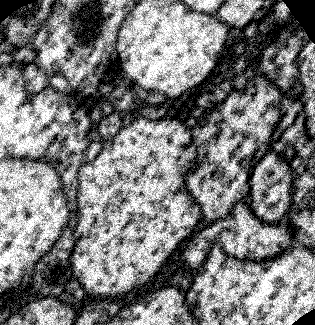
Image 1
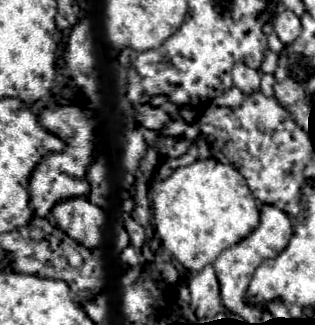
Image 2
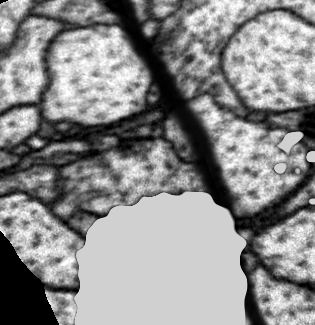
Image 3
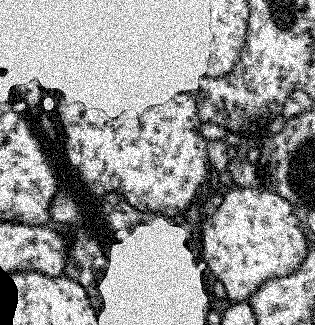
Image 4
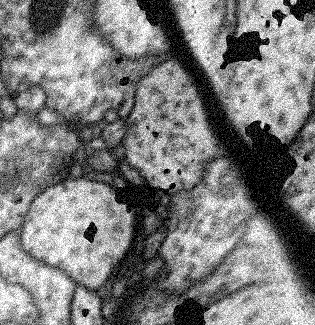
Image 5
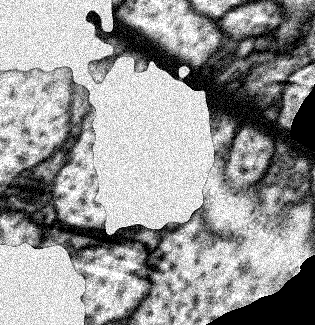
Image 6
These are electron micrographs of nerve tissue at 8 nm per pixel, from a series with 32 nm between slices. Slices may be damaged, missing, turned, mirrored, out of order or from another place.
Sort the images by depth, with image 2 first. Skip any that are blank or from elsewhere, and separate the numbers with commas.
2, 5, 1, 6, 3, 4

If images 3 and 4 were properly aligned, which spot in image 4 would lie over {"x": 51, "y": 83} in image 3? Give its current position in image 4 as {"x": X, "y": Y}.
{"x": 263, "y": 280}

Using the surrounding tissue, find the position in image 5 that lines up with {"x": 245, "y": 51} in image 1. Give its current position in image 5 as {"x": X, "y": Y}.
{"x": 124, "y": 290}

